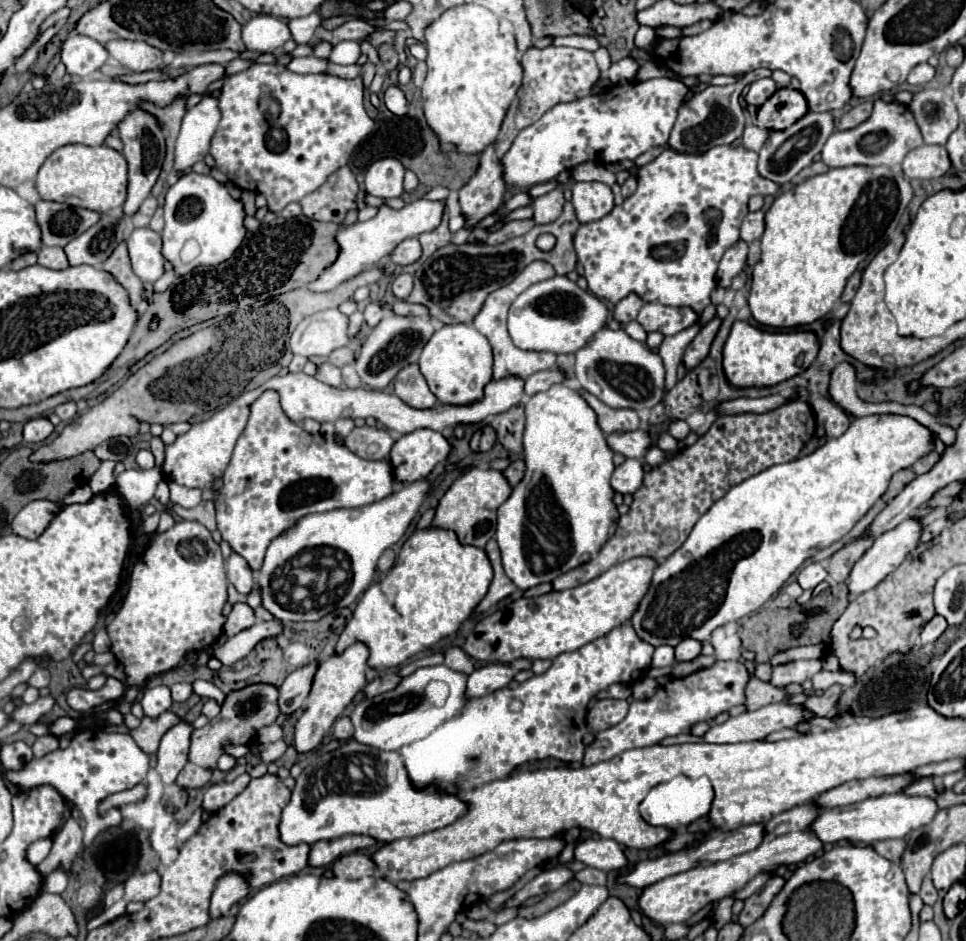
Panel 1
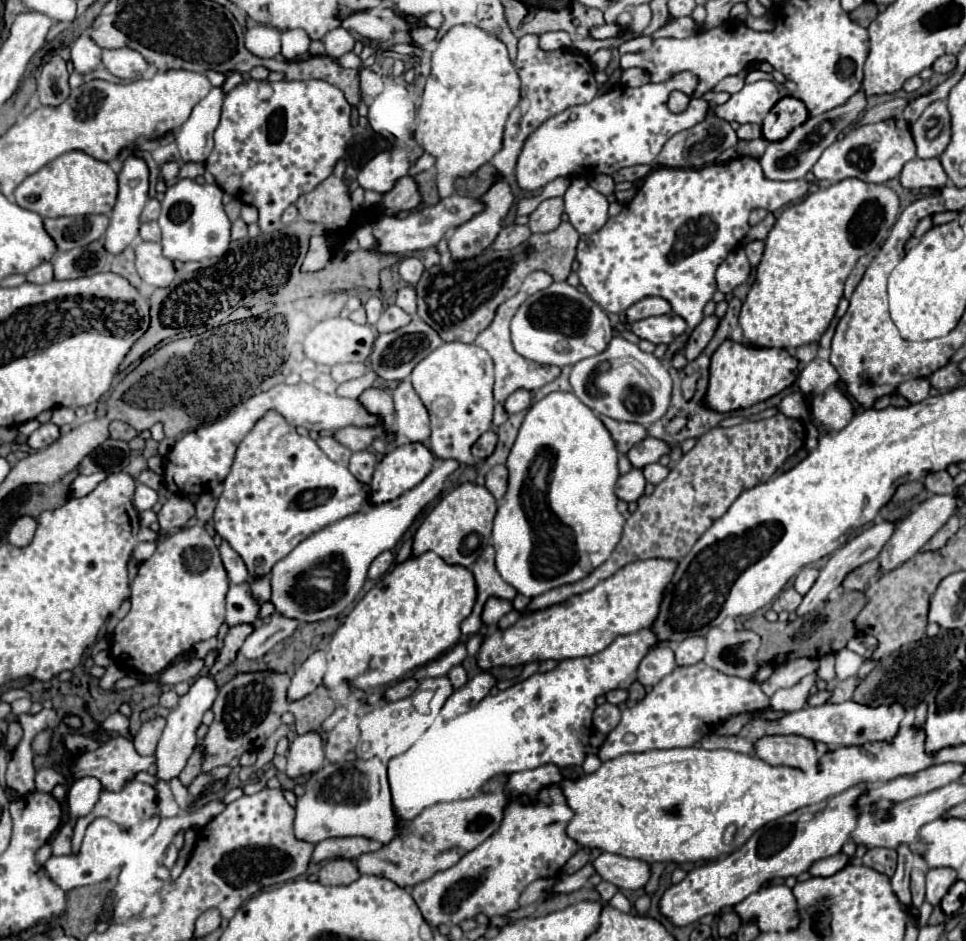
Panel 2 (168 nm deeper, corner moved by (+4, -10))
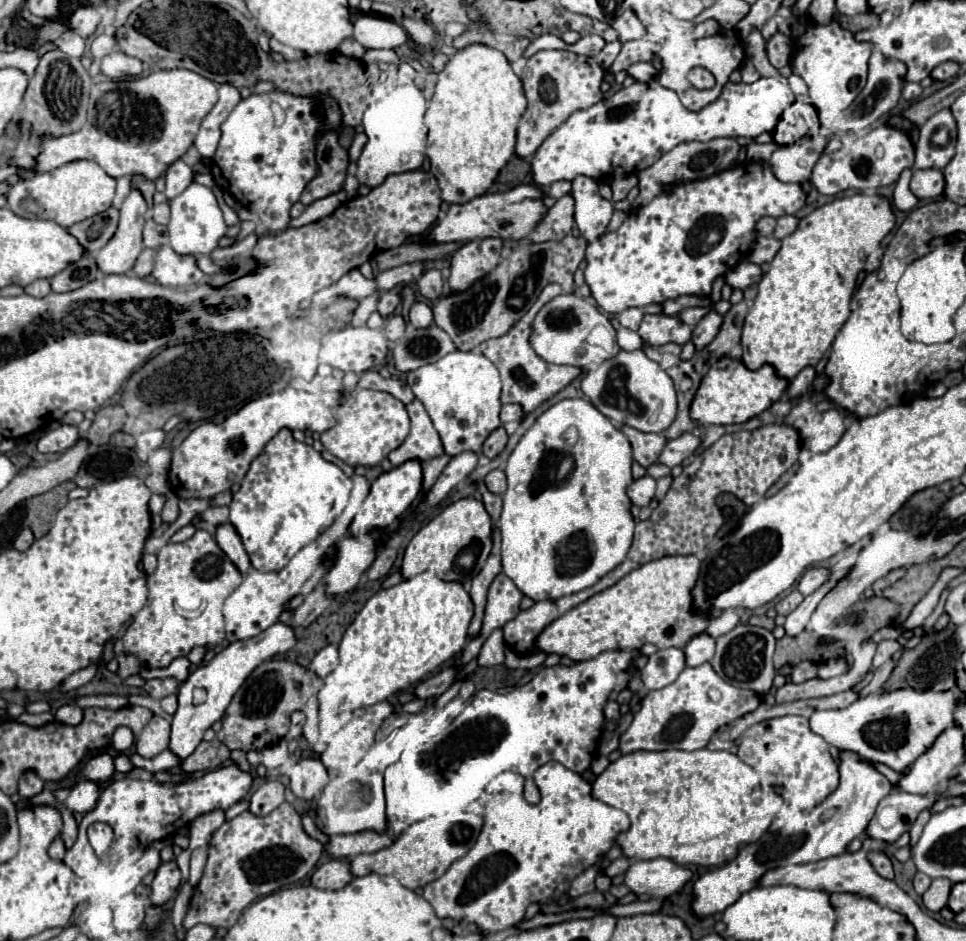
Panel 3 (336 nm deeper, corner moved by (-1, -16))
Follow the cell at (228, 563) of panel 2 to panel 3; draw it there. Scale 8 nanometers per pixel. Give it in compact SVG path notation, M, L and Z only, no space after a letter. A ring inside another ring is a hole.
M225 522L225 524L219 524L217 526L217 532L215 532L215 540L219 544L219 548L233 560L233 564L245 574L251 564L249 564L249 556L243 548L243 542L241 542L241 536L235 532L235 526Z

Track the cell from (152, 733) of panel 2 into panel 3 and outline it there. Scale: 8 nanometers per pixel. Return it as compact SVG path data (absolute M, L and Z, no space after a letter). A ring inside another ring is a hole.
M153 716L135 742L137 754L143 758L153 758L167 746L169 746L169 722L161 716Z

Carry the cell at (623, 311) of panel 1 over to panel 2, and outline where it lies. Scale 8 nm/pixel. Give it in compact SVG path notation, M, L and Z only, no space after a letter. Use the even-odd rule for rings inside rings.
M644 298L644 300L636 302L634 306L630 306L624 316L626 316L626 322L632 324L636 320L656 316L656 314L668 314L668 312L670 312L670 306L668 306L666 300L662 300L662 298Z

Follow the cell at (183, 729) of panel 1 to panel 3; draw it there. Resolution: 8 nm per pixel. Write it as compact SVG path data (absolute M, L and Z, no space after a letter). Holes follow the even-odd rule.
M275 622L271 628L263 630L259 636L231 642L211 662L207 662L207 664L195 668L193 672L189 672L187 680L181 682L179 692L177 692L179 708L175 712L175 718L171 720L171 744L169 744L169 748L181 760L185 760L199 746L199 742L203 740L205 730L211 728L213 722L221 720L221 716L225 714L231 698L241 688L241 684L247 680L247 676L259 664L263 664L265 660L273 658L275 654L285 654L287 650L291 650L295 646L295 642L297 642L295 628L291 628L291 624ZM193 688L205 688L207 690L207 702L205 704L201 704L201 706L193 704Z

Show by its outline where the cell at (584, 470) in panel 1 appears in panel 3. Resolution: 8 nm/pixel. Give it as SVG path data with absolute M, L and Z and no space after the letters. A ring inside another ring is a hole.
M567 398L567 400L561 400L561 402L557 402L555 406L551 406L549 410L545 410L545 412L535 420L535 424L525 432L525 436L519 440L519 444L517 444L515 450L511 452L511 456L509 456L509 460L507 460L507 466L505 466L507 490L505 490L505 494L503 494L501 518L498 518L494 522L494 526L499 528L502 536L502 570L500 573L505 572L525 596L529 596L529 598L533 598L535 602L539 602L539 600L555 600L555 598L561 598L561 596L569 596L569 594L581 592L581 590L593 586L599 578L603 578L603 576L605 576L607 572L611 572L615 566L619 566L619 564L625 560L625 554L627 554L627 550L629 550L629 546L631 546L633 528L635 528L635 520L633 520L633 516L631 516L631 500L629 500L629 496L627 496L627 486L633 482L631 464L633 464L633 456L631 456L631 444L629 444L629 440L627 440L627 438L623 436L623 432L621 432L607 416L603 416L589 400L585 400L585 398ZM569 426L579 428L579 442L577 442L575 446L569 446L569 444L565 444L565 442L561 440L561 434L563 434Z

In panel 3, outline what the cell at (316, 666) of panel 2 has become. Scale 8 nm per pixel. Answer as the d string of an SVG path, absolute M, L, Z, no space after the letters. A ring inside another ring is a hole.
M329 644L329 646L325 646L323 650L317 652L317 656L315 656L313 662L311 662L311 670L323 680L323 678L337 666L337 662L339 662L337 646Z

